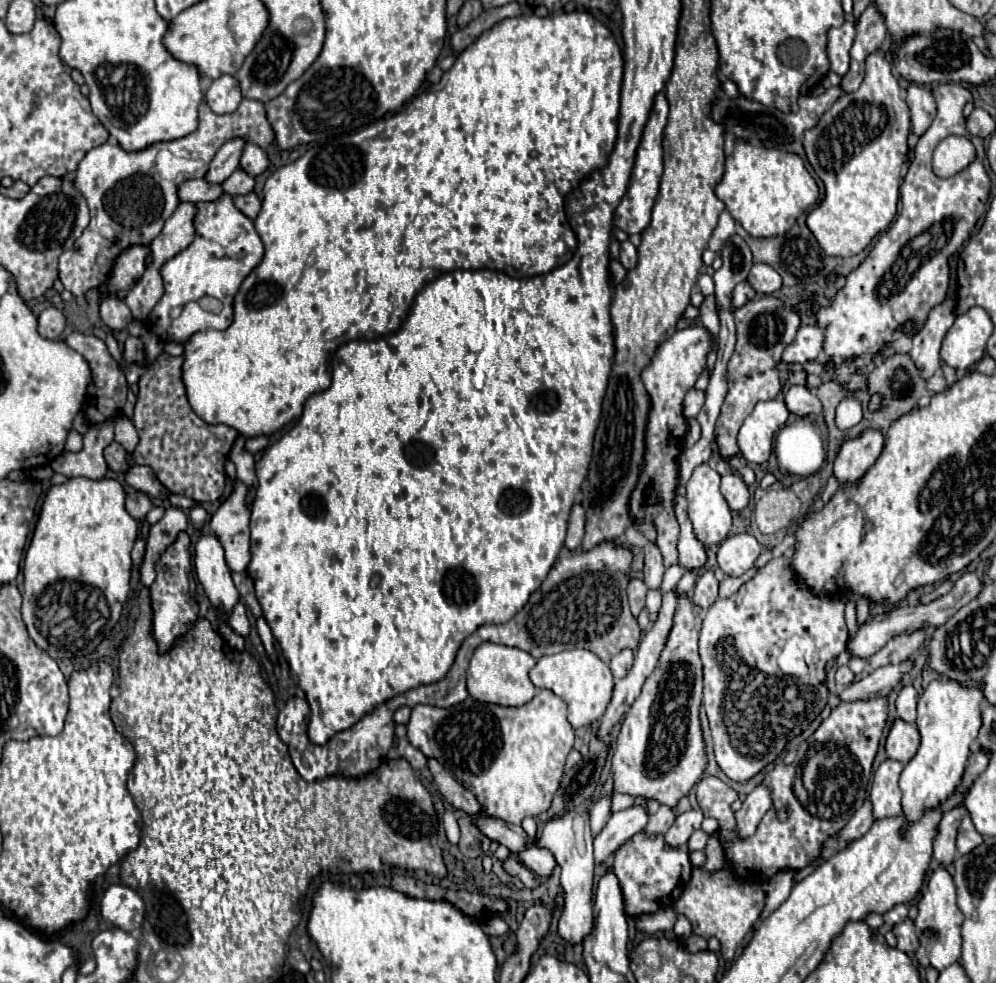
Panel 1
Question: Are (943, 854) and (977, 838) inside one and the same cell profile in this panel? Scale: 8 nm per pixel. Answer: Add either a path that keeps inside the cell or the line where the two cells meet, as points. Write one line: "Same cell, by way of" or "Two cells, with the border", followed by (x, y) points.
Two cells, with the border (957, 855), (958, 851), (956, 838), (958, 835), (958, 830), (962, 818), (966, 814), (968, 814)

